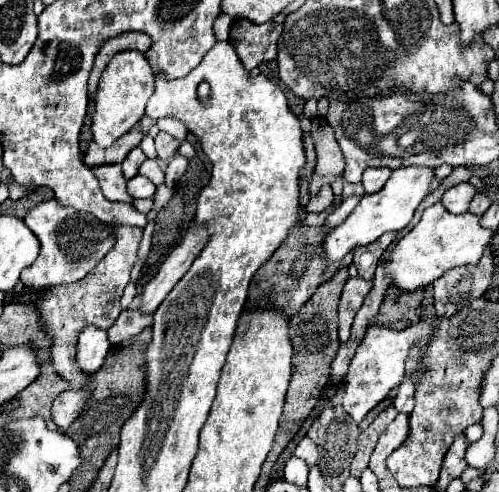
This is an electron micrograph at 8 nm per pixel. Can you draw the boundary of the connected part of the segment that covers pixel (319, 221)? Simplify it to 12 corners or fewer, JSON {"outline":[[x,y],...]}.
{"outline":[[334,202],[322,214],[307,213],[304,222],[308,226],[322,226],[326,216],[340,204]]}

